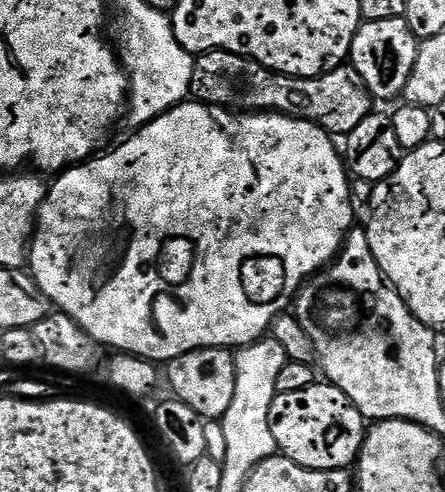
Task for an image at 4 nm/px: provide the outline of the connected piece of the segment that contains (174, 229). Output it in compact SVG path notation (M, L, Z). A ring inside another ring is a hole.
M193 100L173 106L133 133L115 150L107 149L63 170L55 182L49 183L30 244L28 270L34 283L42 289L46 299L67 314L99 347L111 346L111 351L135 354L155 364L171 362L176 356L184 356L184 352L196 352L200 348L241 348L267 337L274 319L291 309L308 278L326 269L338 257L346 245L346 237L355 229L354 202L350 199L352 178L339 147L338 150L334 147L335 139L316 124L290 118L287 114L235 112Z

